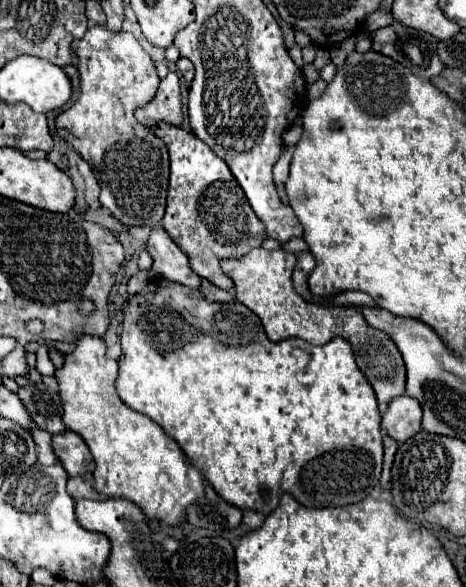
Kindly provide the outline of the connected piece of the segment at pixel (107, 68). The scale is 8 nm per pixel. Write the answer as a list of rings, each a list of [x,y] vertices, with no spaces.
[[[93,25],[83,39],[73,41],[73,51],[79,57],[79,77],[81,77],[81,95],[79,101],[61,113],[55,121],[57,135],[63,137],[89,165],[101,183],[101,205],[111,211],[127,227],[157,227],[165,213],[167,183],[169,183],[169,155],[167,145],[155,137],[151,129],[141,125],[135,119],[135,109],[149,103],[159,87],[159,77],[151,57],[143,51],[139,41],[131,33],[113,33],[107,27]]]

